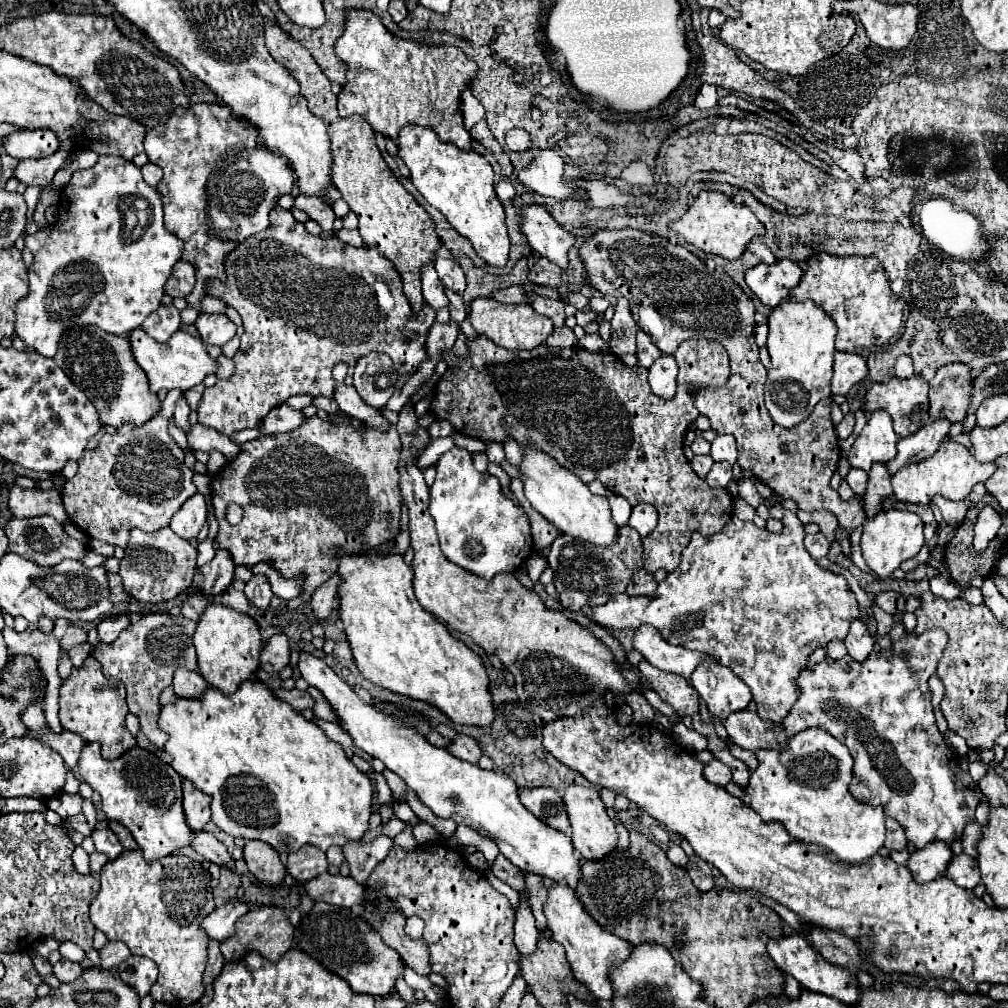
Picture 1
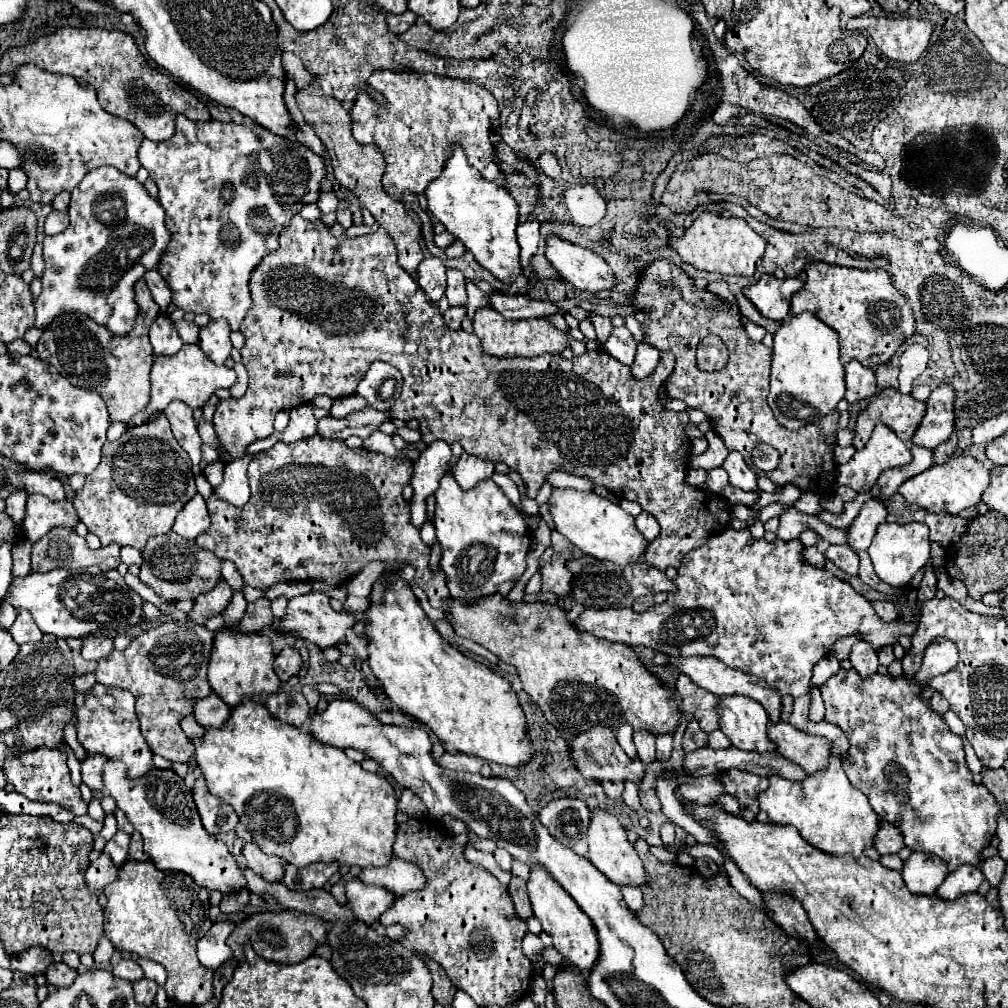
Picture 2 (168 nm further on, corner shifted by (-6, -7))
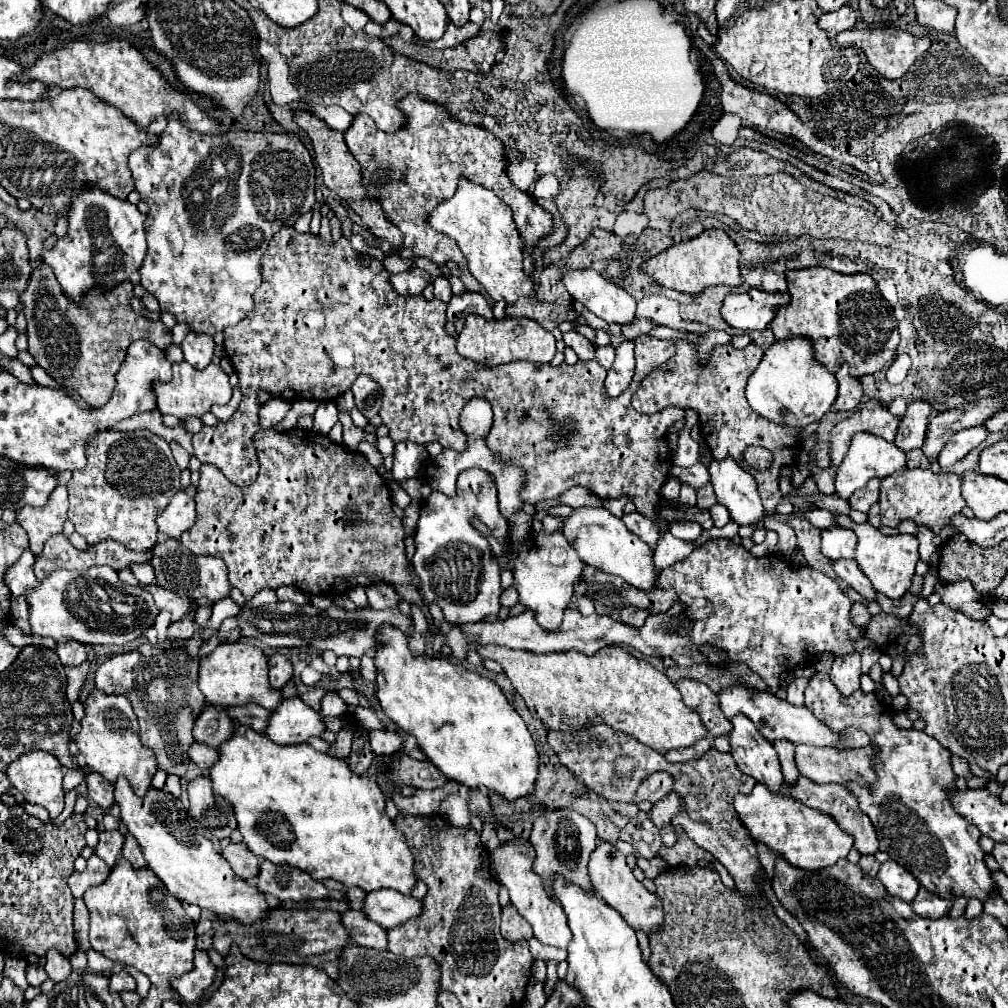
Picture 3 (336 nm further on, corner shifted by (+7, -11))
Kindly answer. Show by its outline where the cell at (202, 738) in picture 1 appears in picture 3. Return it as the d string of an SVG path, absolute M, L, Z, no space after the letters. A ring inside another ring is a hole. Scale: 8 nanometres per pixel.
M235 727L233 737L219 747L219 755L219 763L209 769L213 791L233 803L239 831L257 857L293 865L317 881L335 879L345 887L361 887L365 893L389 887L411 895L417 883L413 873L415 857L403 833L395 829L386 815L385 797L375 781L363 779L349 769L347 761L315 751L307 743L275 745L267 735L247 727Z

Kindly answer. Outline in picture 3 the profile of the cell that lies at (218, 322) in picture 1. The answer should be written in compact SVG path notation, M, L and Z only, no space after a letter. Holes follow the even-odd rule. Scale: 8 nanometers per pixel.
M187 333L187 337L181 343L185 361L189 365L193 365L195 369L205 369L211 359L213 359L213 337L209 335L195 335L195 333Z

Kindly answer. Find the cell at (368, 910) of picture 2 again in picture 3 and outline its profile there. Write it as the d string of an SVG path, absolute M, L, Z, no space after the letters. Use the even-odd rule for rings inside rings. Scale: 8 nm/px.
M379 889L375 893L367 893L365 899L365 915L385 929L399 927L409 919L419 917L419 913L423 913L421 901L401 895L393 889Z

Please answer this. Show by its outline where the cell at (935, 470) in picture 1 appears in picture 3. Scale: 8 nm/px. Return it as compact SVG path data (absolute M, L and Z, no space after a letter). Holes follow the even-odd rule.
M903 469L881 481L879 505L881 523L887 527L899 527L899 523L911 519L917 525L931 529L933 533L939 533L951 521L951 517L961 513L965 507L961 497L961 477L955 473L935 475L931 469Z

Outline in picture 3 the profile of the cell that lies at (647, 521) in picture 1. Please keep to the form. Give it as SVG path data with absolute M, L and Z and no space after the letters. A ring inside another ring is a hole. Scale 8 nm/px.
M629 513L629 515L623 515L623 523L627 525L627 529L631 533L635 533L637 537L641 537L645 543L649 543L651 547L657 545L657 539L659 539L659 525L655 525L655 521L651 521L649 517L641 515L641 513Z

